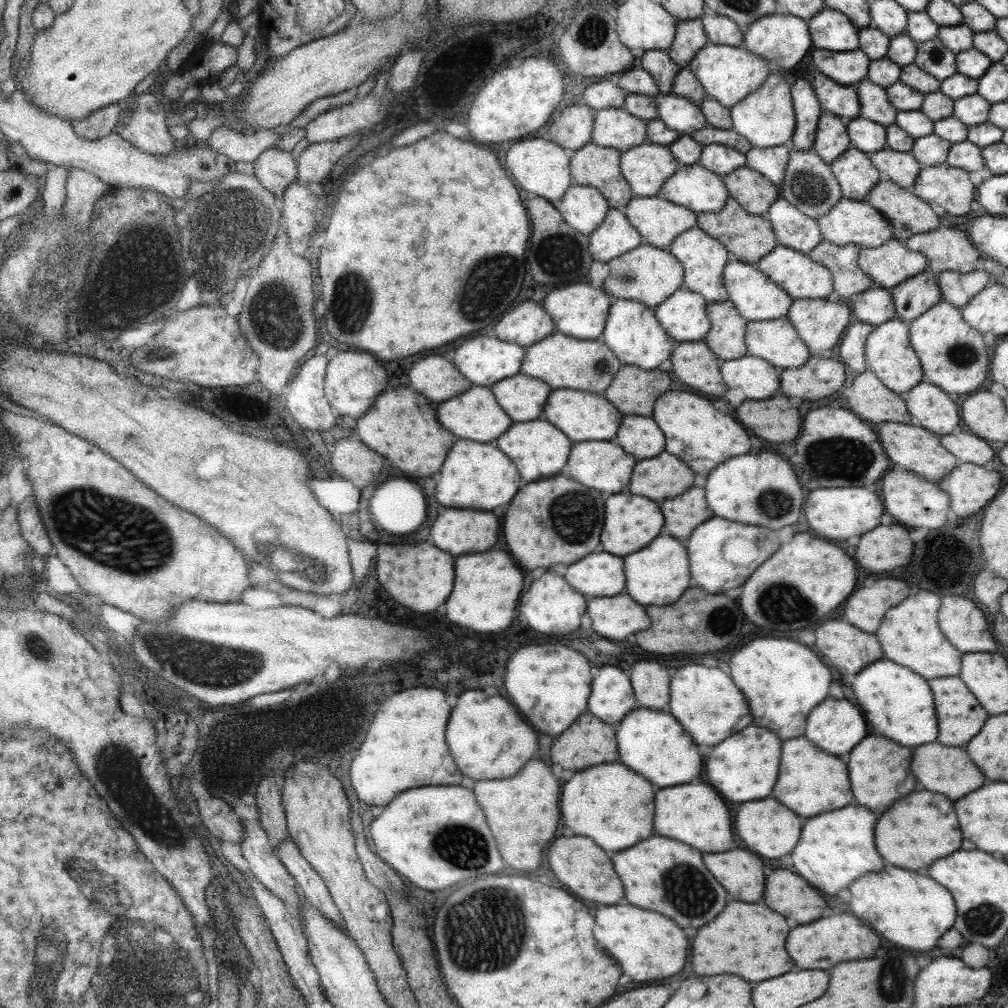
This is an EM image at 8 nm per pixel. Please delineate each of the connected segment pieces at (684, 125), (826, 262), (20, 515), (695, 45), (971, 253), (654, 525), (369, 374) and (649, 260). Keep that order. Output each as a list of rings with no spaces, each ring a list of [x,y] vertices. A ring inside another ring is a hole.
[[[661,94],[654,97],[657,118],[670,130],[680,134],[690,135],[695,130],[706,126],[706,120],[699,106],[687,98],[675,94]]]
[[[822,240],[808,253],[809,259],[817,262],[832,276],[832,290],[842,296],[844,301],[851,294],[857,294],[871,289],[873,282],[858,266],[858,252],[860,247],[849,243],[845,246],[837,246]]]
[[[31,494],[17,505],[17,522],[21,537],[31,545],[31,549],[43,557],[47,556],[52,548],[51,541],[45,533],[39,509]]]
[[[700,19],[677,21],[667,56],[679,67],[687,67],[693,55],[708,43]]]
[[[939,225],[932,231],[912,234],[905,244],[908,250],[923,254],[927,258],[928,269],[934,274],[950,270],[958,273],[968,273],[975,270],[975,264],[982,257],[977,248],[973,247],[968,239],[965,228],[953,228],[953,226]]]
[[[627,491],[623,494],[613,494],[605,500],[605,524],[601,532],[603,550],[621,557],[635,552],[647,546],[659,534],[663,520],[663,514],[659,512],[659,503],[651,502],[649,498],[633,496]]]
[[[339,352],[327,363],[324,380],[324,395],[327,402],[339,414],[345,414],[349,418],[359,418],[387,384],[385,370],[367,352]]]
[[[641,243],[606,263],[608,274],[603,281],[602,290],[613,299],[634,300],[654,309],[683,285],[683,267],[667,249]]]

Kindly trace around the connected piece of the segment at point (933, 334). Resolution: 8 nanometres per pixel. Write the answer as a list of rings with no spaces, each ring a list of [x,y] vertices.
[[[941,300],[909,323],[909,342],[929,383],[937,382],[935,386],[949,395],[951,392],[965,394],[979,388],[989,370],[987,348],[983,344],[983,335],[962,319],[960,309]]]

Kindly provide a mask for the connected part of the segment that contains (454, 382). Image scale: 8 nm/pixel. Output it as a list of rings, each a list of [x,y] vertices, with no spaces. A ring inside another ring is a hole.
[[[443,356],[421,358],[411,366],[407,378],[415,392],[437,402],[449,400],[471,386],[471,382],[465,380],[459,370]]]

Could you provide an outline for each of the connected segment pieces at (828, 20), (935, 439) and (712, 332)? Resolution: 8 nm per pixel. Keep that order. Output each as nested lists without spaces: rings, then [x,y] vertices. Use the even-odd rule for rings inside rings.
[[[825,6],[806,21],[815,48],[843,52],[858,48],[858,27],[843,13]]]
[[[885,422],[877,430],[879,442],[897,467],[923,476],[929,482],[939,482],[949,471],[953,470],[959,461],[948,450],[941,446],[939,436],[925,430],[923,427],[904,425],[898,422]]]
[[[729,299],[723,302],[706,303],[709,330],[704,343],[720,361],[741,358],[747,355],[745,328],[747,321],[737,312]]]

